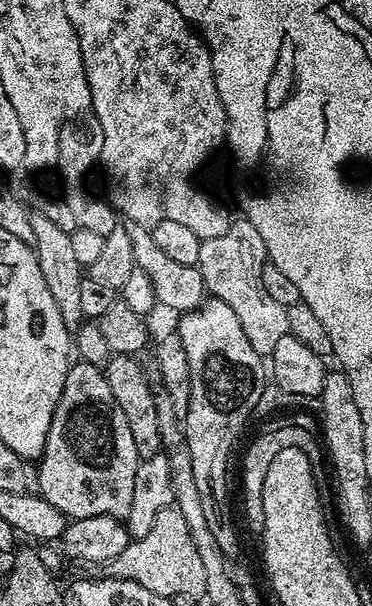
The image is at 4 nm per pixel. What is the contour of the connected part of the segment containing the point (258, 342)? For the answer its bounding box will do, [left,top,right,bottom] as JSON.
[196,217,288,357]

